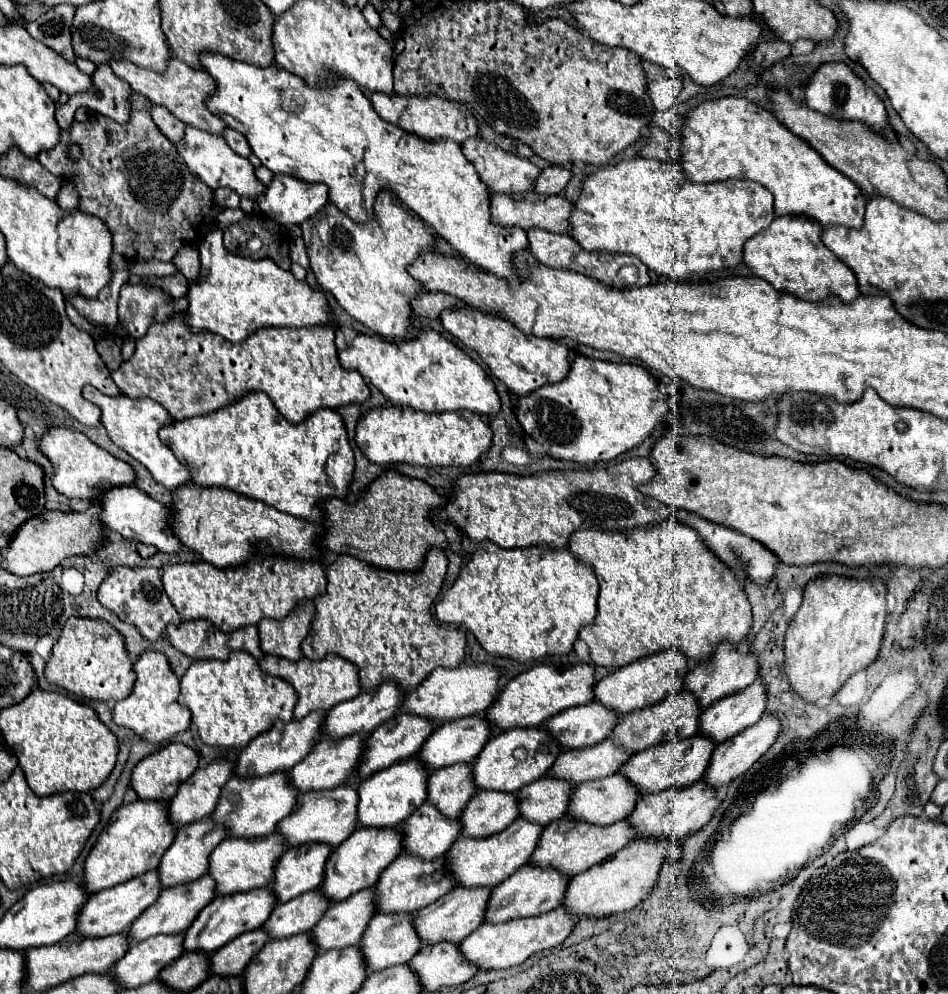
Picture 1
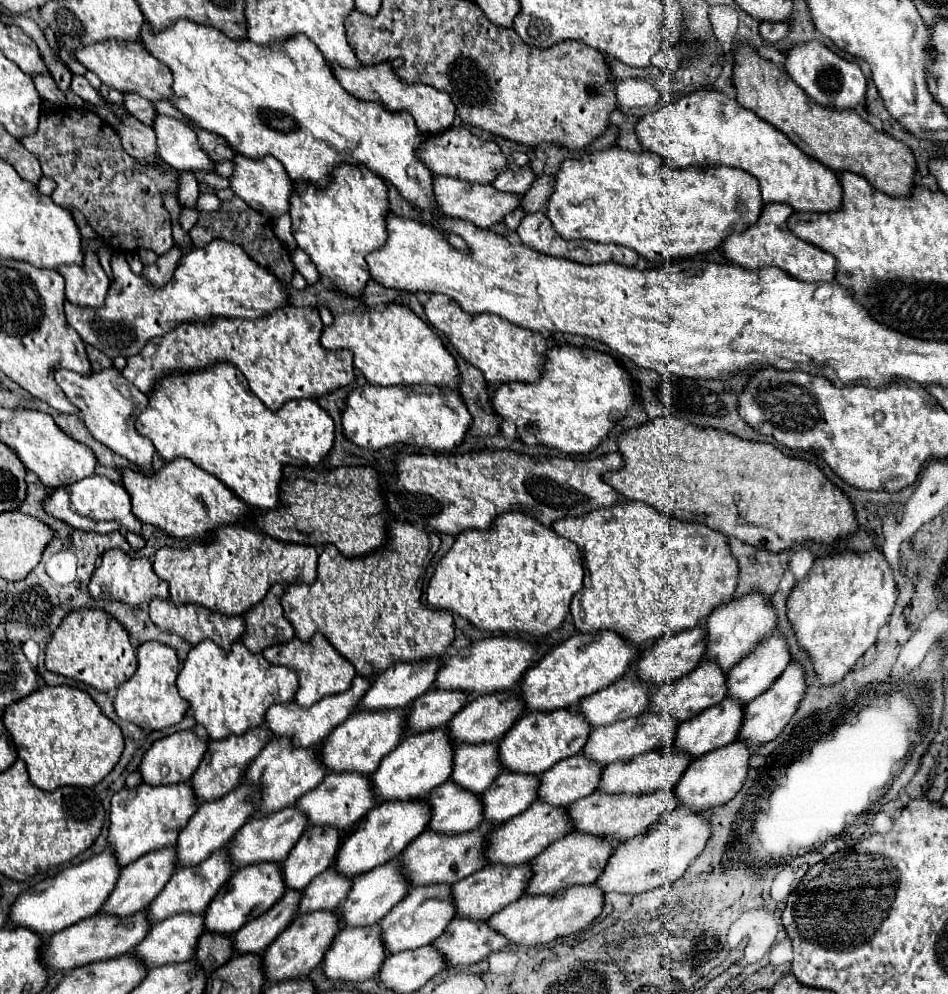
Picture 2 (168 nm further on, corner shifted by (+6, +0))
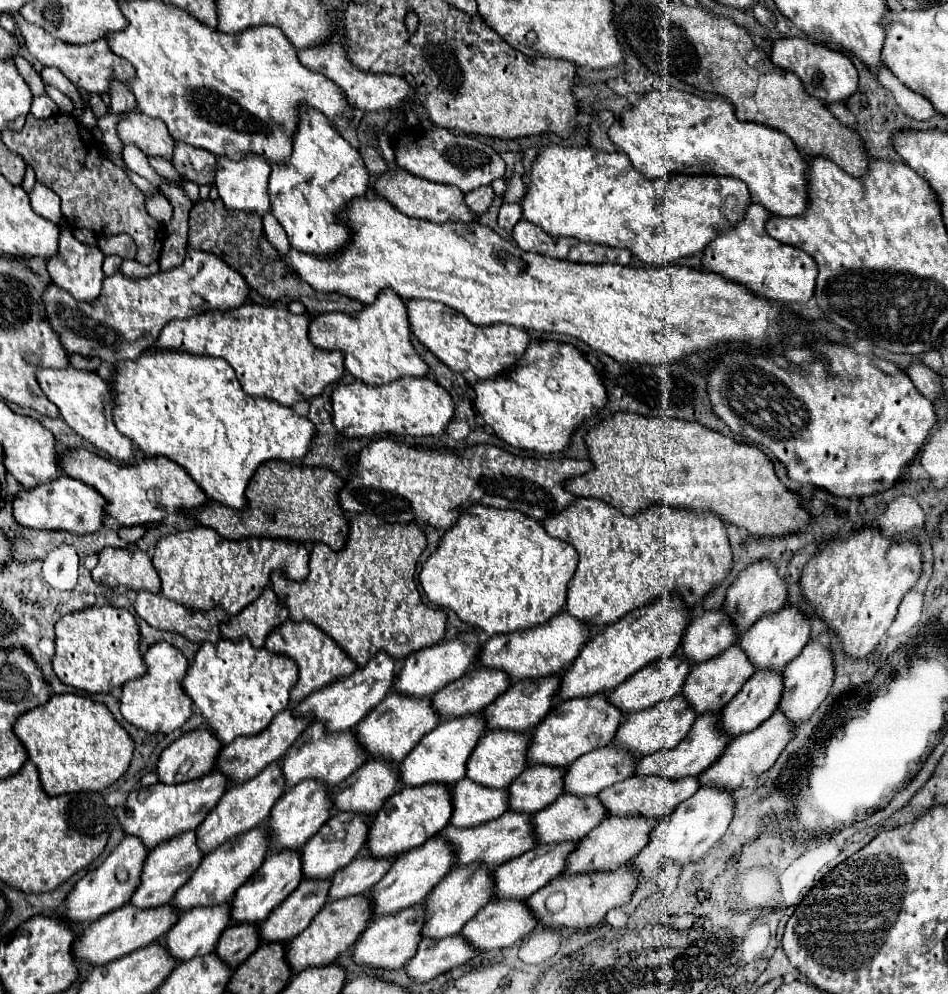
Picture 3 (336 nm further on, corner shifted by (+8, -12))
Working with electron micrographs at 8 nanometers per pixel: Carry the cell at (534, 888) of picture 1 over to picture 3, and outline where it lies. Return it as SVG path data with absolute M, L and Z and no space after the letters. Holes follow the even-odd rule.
M605 818L597 828L593 828L587 838L583 838L575 852L567 858L565 874L591 872L591 870L615 870L621 864L633 860L649 842L649 830L659 820L655 818Z

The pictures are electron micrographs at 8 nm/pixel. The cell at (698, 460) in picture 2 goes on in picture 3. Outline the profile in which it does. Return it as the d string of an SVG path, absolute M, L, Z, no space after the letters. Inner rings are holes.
M617 412L597 426L587 430L585 446L593 468L571 480L565 480L565 488L573 496L599 498L627 516L633 516L657 500L665 500L673 506L707 508L721 520L733 522L753 534L785 534L799 530L809 522L809 514L799 508L799 500L777 478L771 460L757 448L739 444L717 430L709 430L697 422L681 422L679 418L647 418L641 414Z

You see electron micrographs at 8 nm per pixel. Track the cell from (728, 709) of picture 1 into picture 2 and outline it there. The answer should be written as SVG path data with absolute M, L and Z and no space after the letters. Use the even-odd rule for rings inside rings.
M773 632L763 644L755 648L753 654L743 658L727 674L725 698L747 706L759 694L769 690L769 686L783 674L789 664L789 648L785 640Z

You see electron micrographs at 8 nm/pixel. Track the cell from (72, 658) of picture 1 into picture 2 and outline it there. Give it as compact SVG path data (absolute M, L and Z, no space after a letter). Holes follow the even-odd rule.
M75 610L69 612L53 632L45 650L45 668L53 674L83 682L99 692L111 692L135 674L137 658L127 630L115 618L103 610Z

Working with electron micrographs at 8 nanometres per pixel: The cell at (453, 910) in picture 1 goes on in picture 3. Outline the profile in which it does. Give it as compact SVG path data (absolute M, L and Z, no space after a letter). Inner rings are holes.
M573 842L573 846L535 846L533 850L503 862L501 866L497 866L495 870L495 900L499 898L519 898L525 900L531 894L535 894L541 886L545 886L547 882L551 882L553 878L557 878L561 874L561 870L565 870L565 854L569 854L569 850L575 850L577 842Z

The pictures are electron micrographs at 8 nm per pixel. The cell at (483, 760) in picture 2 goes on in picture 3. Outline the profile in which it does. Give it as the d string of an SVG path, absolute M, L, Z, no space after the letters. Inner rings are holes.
M495 730L493 734L485 734L467 760L467 776L487 788L507 788L525 770L525 746L529 746L529 732L509 734L507 730Z

